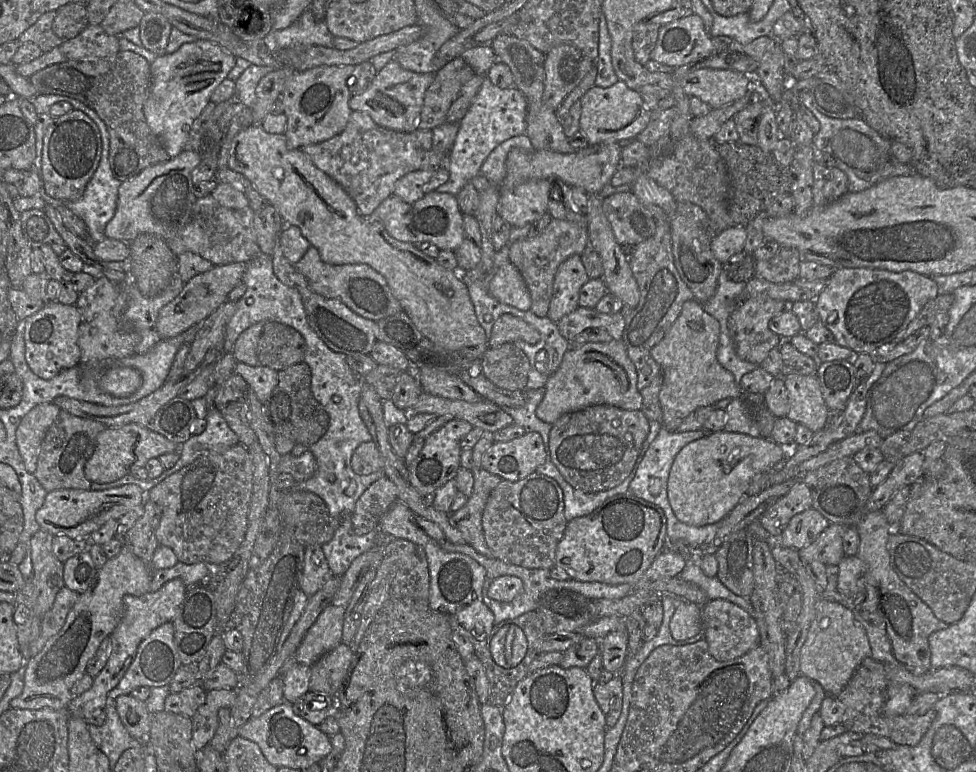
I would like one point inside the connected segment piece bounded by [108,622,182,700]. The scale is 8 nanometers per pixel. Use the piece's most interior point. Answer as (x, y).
(156, 662)

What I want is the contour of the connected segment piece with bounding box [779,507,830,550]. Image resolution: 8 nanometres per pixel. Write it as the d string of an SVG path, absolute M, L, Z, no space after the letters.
M811 507L791 518L779 536L779 543L799 550L812 543L829 525L830 522Z

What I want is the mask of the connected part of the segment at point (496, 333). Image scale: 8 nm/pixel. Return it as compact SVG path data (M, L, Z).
M504 314L493 326L488 346L496 348L505 343L514 343L517 340L536 344L540 340L540 333L523 319L511 314Z

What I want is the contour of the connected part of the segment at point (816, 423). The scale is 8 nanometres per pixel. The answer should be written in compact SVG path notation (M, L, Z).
M817 375L784 377L789 398L787 418L809 428L814 434L827 424L831 412L823 398Z

